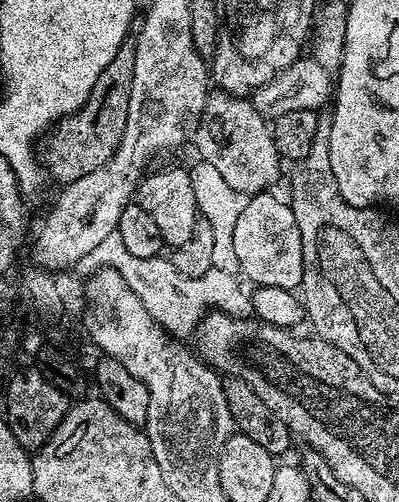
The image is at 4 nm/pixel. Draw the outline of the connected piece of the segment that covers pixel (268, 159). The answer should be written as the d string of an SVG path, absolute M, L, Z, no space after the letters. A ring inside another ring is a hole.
M231 96L228 102L221 102L221 113L216 116L219 121L214 130L201 130L197 134L197 146L201 149L202 163L214 166L238 191L246 195L256 195L270 189L269 185L277 178L277 143L273 141L271 126L261 119L261 114L251 103ZM245 138L245 146L241 146Z

